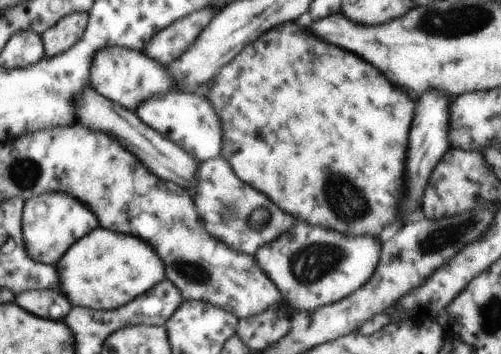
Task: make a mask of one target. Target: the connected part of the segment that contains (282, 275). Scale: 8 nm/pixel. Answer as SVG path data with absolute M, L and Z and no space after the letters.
M297 222L289 232L263 245L254 257L295 311L311 312L335 304L360 289L373 276L381 247L379 239L373 236L345 236L335 230Z

